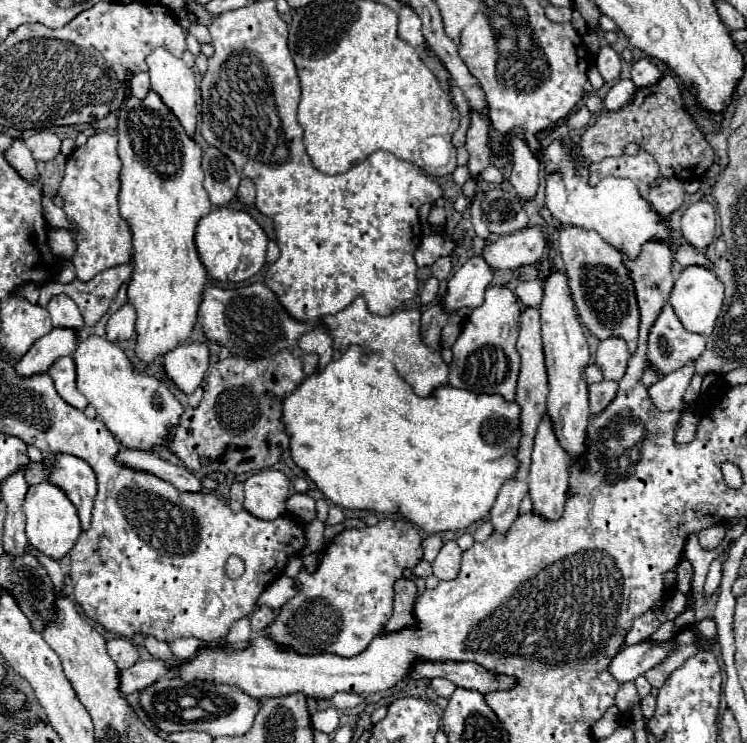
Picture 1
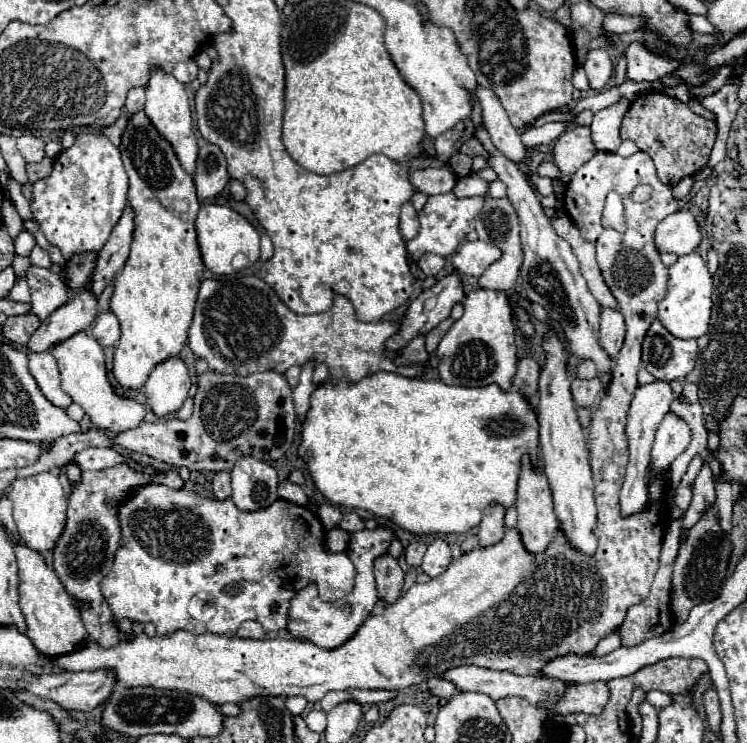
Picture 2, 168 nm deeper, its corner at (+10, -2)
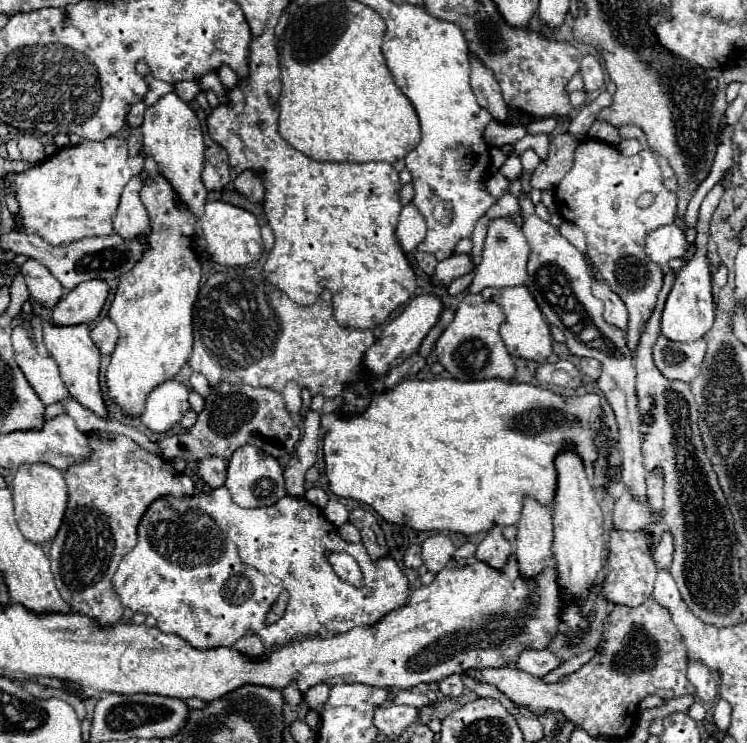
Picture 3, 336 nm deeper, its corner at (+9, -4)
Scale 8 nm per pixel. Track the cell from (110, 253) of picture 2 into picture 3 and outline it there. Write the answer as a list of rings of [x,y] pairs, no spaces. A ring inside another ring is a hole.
[[[132,176],[120,196],[120,206],[114,218],[114,232],[122,238],[134,238],[150,230],[150,216],[140,200],[144,182],[140,176]]]

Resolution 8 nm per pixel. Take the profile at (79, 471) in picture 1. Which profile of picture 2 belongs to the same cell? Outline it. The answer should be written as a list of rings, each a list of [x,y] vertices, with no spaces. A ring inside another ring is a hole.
[[[73,460],[67,462],[59,472],[61,472],[61,476],[67,478],[67,482],[69,482],[71,488],[75,488],[81,482],[81,468],[77,468],[77,464],[73,464]]]

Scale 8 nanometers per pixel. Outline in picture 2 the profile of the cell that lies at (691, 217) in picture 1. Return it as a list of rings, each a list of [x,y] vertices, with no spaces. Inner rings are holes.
[[[679,210],[667,216],[655,232],[655,244],[663,252],[673,252],[677,256],[691,254],[701,244],[701,228],[695,214],[689,210]]]

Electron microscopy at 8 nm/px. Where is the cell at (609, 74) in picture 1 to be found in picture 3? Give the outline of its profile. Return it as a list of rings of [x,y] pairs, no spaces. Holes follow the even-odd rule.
[[[584,56],[580,64],[580,76],[584,80],[584,90],[594,92],[604,84],[604,70],[594,56]]]

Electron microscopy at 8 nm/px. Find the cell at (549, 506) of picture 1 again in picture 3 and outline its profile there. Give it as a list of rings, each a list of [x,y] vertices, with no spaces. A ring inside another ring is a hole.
[[[526,498],[516,536],[516,562],[524,578],[538,576],[552,562],[552,540],[550,508]]]

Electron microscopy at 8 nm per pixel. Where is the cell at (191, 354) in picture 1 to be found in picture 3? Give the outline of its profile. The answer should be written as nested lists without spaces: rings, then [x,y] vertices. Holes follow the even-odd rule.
[[[168,380],[150,392],[140,420],[150,432],[164,434],[180,422],[186,410],[190,410],[186,384]]]

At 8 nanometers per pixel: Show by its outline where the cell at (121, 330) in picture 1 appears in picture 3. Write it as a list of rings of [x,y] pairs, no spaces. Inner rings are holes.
[[[104,318],[104,320],[100,320],[96,326],[94,326],[94,330],[92,330],[92,340],[94,340],[94,344],[98,346],[98,350],[102,352],[102,354],[112,354],[114,352],[114,346],[116,346],[116,342],[118,342],[118,328],[112,324],[112,320],[110,318]]]

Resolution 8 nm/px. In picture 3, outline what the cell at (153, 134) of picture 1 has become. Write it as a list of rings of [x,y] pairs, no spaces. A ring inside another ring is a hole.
[[[144,156],[144,172],[142,172],[144,188],[142,188],[142,202],[150,214],[150,236],[146,238],[150,244],[150,250],[144,254],[144,258],[120,278],[116,296],[110,304],[108,318],[118,326],[120,338],[116,342],[116,350],[112,354],[110,366],[106,370],[106,386],[110,398],[122,408],[122,412],[130,418],[138,418],[144,410],[144,402],[148,394],[162,382],[172,380],[180,368],[188,364],[190,352],[192,352],[192,308],[198,298],[198,286],[200,286],[200,260],[196,256],[194,248],[194,234],[196,234],[196,216],[188,212],[186,208],[176,206],[176,194],[172,186],[160,176],[156,170],[156,162],[150,156]]]

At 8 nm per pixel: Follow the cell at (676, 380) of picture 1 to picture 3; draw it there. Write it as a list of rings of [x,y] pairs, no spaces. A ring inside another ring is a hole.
[[[624,490],[624,494],[616,500],[614,508],[616,530],[642,530],[652,520],[654,518],[650,514],[650,506],[636,502],[628,490]]]

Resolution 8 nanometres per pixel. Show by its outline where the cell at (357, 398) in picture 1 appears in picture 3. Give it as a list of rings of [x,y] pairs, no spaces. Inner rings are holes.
[[[442,378],[442,380],[404,380],[400,382],[394,390],[382,392],[382,394],[372,394],[370,406],[366,412],[360,416],[342,416],[336,412],[324,414],[322,416],[322,426],[328,430],[324,438],[324,460],[326,460],[326,476],[330,480],[330,490],[336,496],[344,498],[354,498],[358,502],[364,502],[372,506],[384,520],[392,524],[404,524],[414,530],[422,532],[434,532],[434,530],[448,530],[448,532],[460,532],[464,536],[476,534],[476,532],[486,532],[492,526],[512,526],[520,520],[524,496],[538,500],[542,506],[550,508],[554,504],[554,492],[556,492],[556,466],[554,458],[562,450],[576,452],[584,464],[594,464],[598,460],[598,448],[594,444],[596,434],[606,430],[604,426],[604,410],[600,406],[600,396],[598,394],[584,394],[584,396],[562,396],[552,390],[546,390],[542,386],[534,384],[524,384],[524,382],[506,382],[500,378],[490,378],[490,380],[476,380],[476,382],[462,382],[456,378]]]

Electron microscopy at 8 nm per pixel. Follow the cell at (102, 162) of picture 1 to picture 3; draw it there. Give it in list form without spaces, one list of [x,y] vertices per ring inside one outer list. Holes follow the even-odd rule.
[[[110,136],[102,142],[84,140],[78,146],[60,148],[32,168],[14,174],[14,196],[18,202],[18,232],[40,234],[58,246],[88,236],[110,236],[120,194],[132,178],[128,166],[128,144],[124,138]]]

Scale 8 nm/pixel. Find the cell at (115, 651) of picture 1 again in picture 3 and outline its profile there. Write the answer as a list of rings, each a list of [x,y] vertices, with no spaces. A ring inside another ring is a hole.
[[[96,430],[96,432],[90,432],[86,438],[90,442],[92,454],[82,462],[74,462],[74,466],[68,466],[68,470],[64,472],[64,478],[68,484],[68,508],[66,508],[62,526],[50,544],[50,562],[52,562],[56,588],[60,596],[68,600],[72,610],[86,614],[90,618],[96,618],[102,626],[110,626],[120,620],[124,610],[118,594],[112,590],[110,580],[122,556],[130,552],[138,542],[138,522],[142,520],[142,514],[158,498],[190,496],[194,492],[194,482],[190,476],[174,470],[168,462],[142,450],[128,436]]]

